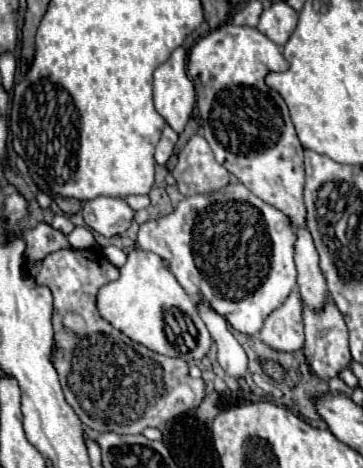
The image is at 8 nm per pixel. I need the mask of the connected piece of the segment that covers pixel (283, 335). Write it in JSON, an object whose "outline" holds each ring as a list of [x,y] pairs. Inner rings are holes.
{"outline":[[[292,290],[292,294],[286,298],[286,302],[264,320],[260,338],[276,350],[298,352],[304,344],[302,308],[304,308],[304,304],[302,304],[298,290]]]}

